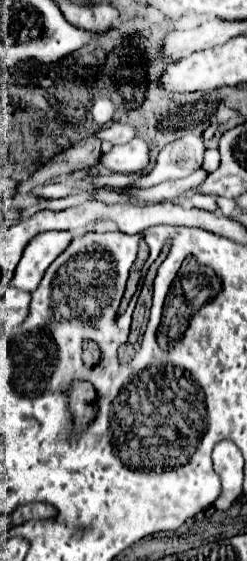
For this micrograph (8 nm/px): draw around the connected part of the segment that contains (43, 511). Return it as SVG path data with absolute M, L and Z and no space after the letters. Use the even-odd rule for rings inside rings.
M30 504L30 506L22 506L20 514L24 520L48 520L56 516L56 508L50 508L46 504Z

